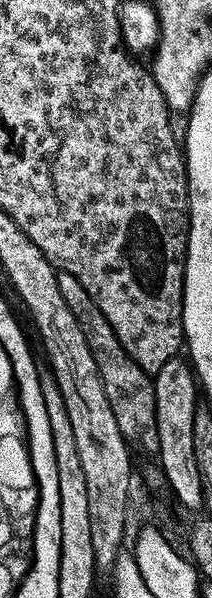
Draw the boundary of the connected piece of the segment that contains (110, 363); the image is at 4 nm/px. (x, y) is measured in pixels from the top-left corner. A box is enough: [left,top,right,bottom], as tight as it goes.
[56,272,159,454]

